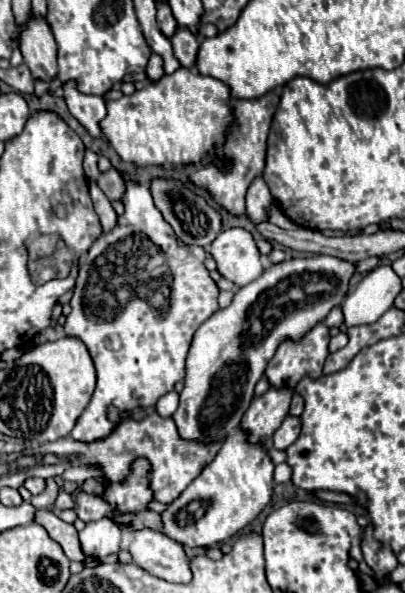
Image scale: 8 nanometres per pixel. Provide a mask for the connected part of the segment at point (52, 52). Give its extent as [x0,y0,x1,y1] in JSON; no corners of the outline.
[20,17,58,83]

